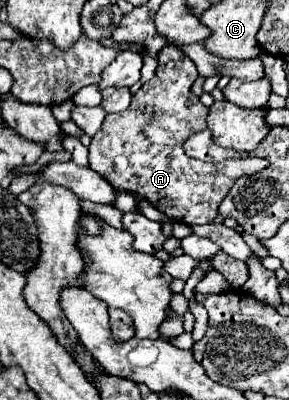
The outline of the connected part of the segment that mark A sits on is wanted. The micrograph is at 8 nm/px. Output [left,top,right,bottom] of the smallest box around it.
[88,44,268,224]

